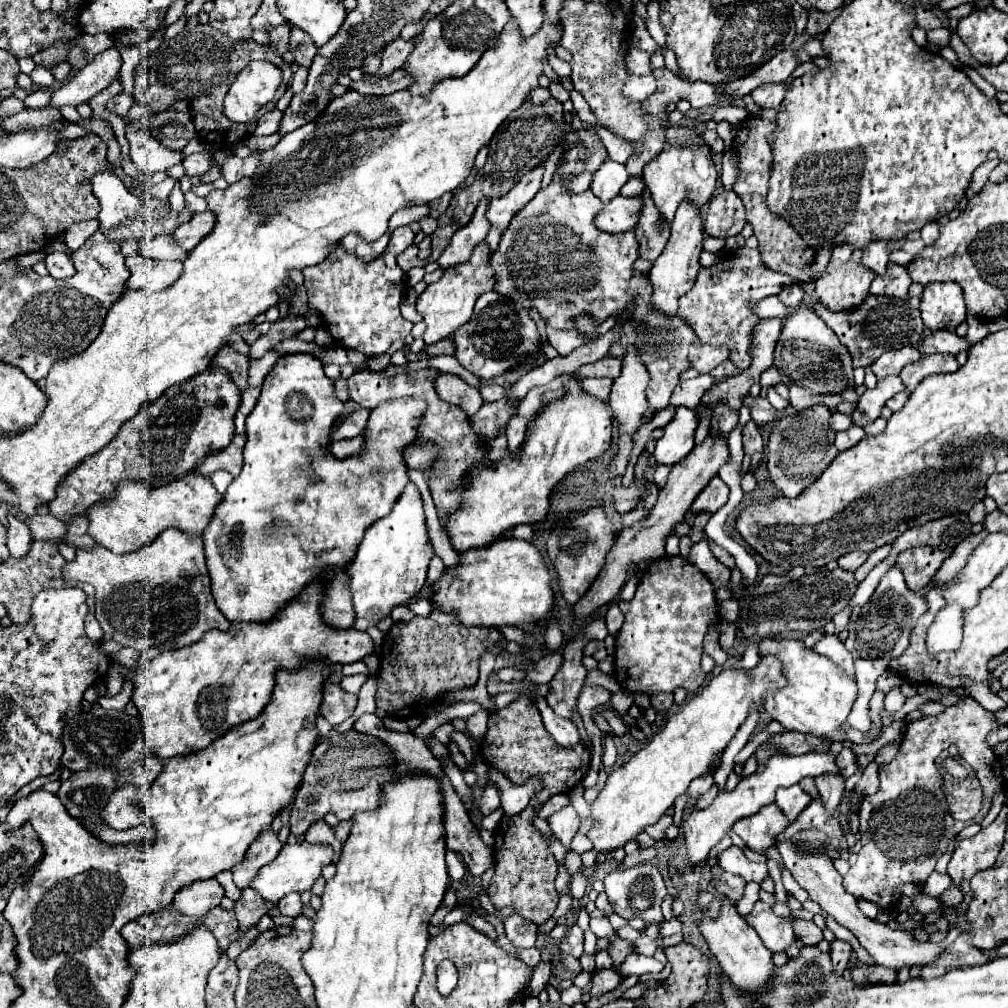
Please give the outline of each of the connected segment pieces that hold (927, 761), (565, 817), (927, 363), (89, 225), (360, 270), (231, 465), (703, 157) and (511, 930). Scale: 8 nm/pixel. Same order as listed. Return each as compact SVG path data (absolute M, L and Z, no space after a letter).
M970 696L960 698L960 702L954 706L946 706L946 710L938 716L924 716L924 718L908 722L902 744L900 744L900 752L896 754L896 758L890 764L880 766L878 792L864 796L862 806L860 806L858 816L860 816L862 850L858 852L856 864L844 876L844 888L850 890L850 894L856 900L868 900L868 902L874 902L878 908L888 908L888 906L898 904L898 900L902 898L904 884L922 886L926 882L926 878L934 872L936 860L948 850L954 836L964 828L964 822L954 820L954 816L948 810L948 802L942 792L944 776L942 776L942 772L938 772L938 766L934 760L940 755L940 752L947 750L951 744L956 744L960 758L976 770L978 780L986 794L986 802L988 802L994 796L994 792L1002 788L1002 782L1004 782L1002 762L994 754L992 746L988 746L988 734L996 728L1000 728L1000 722L996 720L996 716L992 712L984 710Z
M565 806L547 818L550 828L556 840L560 840L560 844L570 850L571 842L577 834L581 820L576 810L571 806Z
M930 354L930 356L922 356L920 360L904 366L904 370L900 372L904 384L906 384L906 392L912 392L920 380L924 380L926 376L932 374L944 374L944 372L956 372L958 360L952 354Z
M98 220L76 222L64 232L64 242L70 246L70 250L78 250L96 230L98 230Z
M400 226L392 232L384 254L368 264L358 260L356 254L346 254L342 246L336 246L328 254L328 260L302 270L308 292L308 306L320 312L336 346L346 350L354 348L366 356L378 356L384 354L396 340L404 340L410 334L412 322L404 320L400 314L406 276L396 264L396 256L412 244L414 232L410 226Z
M234 436L232 442L224 450L218 450L216 454L208 454L204 458L204 462L196 468L196 472L204 474L204 476L210 476L216 470L226 470L232 476L238 476L240 470L242 470L244 444L246 444L246 436Z
M664 144L662 152L652 162L648 162L648 190L660 212L662 226L664 228L672 226L674 212L684 200L692 202L696 208L702 208L710 200L716 188L716 176L718 174L716 174L716 166L712 160L712 152L706 146L700 148L692 144L688 146Z
M518 912L506 916L502 920L506 938L518 946L518 948L532 948L536 946L536 936L538 936L538 926L534 922L528 922L528 918L520 916Z

